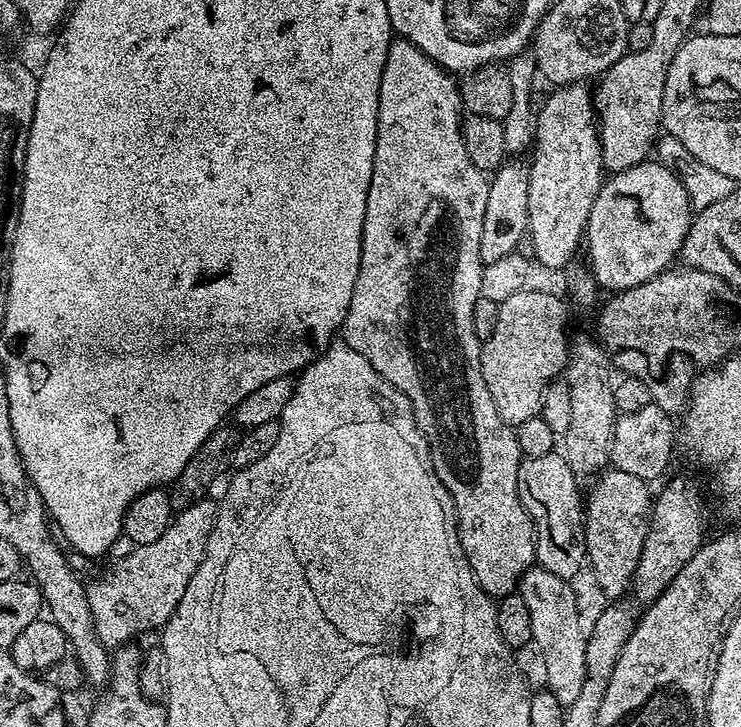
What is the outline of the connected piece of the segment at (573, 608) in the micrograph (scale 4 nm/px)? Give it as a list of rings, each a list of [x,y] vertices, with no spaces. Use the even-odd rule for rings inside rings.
[[[539,566],[525,570],[518,585],[518,594],[530,609],[532,644],[538,651],[544,652],[547,691],[558,698],[564,709],[577,701],[586,675],[586,624],[584,626],[580,621],[580,604],[576,601],[576,592],[572,587],[569,581],[558,578],[558,574],[550,574],[550,570]]]

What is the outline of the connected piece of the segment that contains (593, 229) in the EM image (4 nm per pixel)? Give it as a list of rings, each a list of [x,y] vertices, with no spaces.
[[[649,158],[621,172],[611,173],[601,183],[586,229],[587,263],[597,285],[601,289],[612,288],[608,290],[633,288],[665,271],[679,257],[693,215],[694,209],[682,182],[659,160]]]

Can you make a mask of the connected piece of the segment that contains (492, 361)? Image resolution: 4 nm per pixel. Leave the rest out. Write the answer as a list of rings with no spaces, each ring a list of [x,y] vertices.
[[[526,286],[495,309],[496,325],[480,346],[480,369],[502,422],[515,426],[539,416],[546,386],[563,373],[570,343],[565,304],[552,292],[531,292]]]

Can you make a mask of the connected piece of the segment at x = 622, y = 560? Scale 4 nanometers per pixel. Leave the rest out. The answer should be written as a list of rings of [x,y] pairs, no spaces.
[[[609,466],[595,477],[592,489],[587,489],[584,505],[584,545],[588,551],[587,567],[592,567],[592,576],[596,584],[608,595],[608,598],[619,598],[627,593],[639,555],[642,554],[643,542],[646,541],[648,524],[652,514],[653,493],[648,493],[649,485],[642,478],[633,474],[617,471]]]

